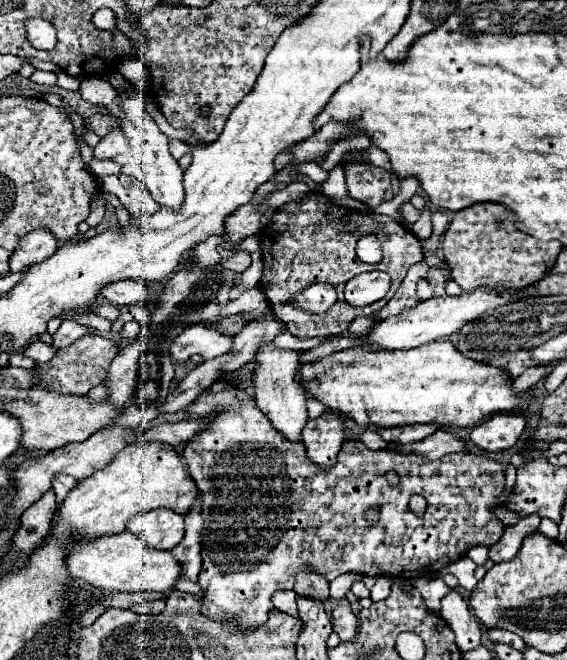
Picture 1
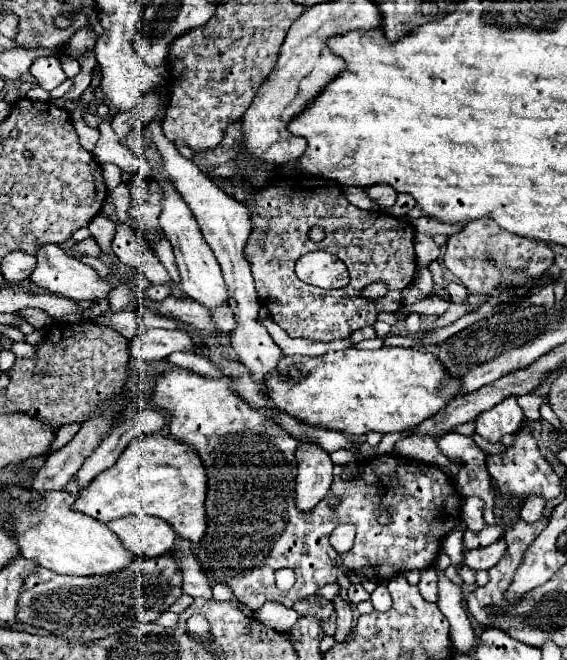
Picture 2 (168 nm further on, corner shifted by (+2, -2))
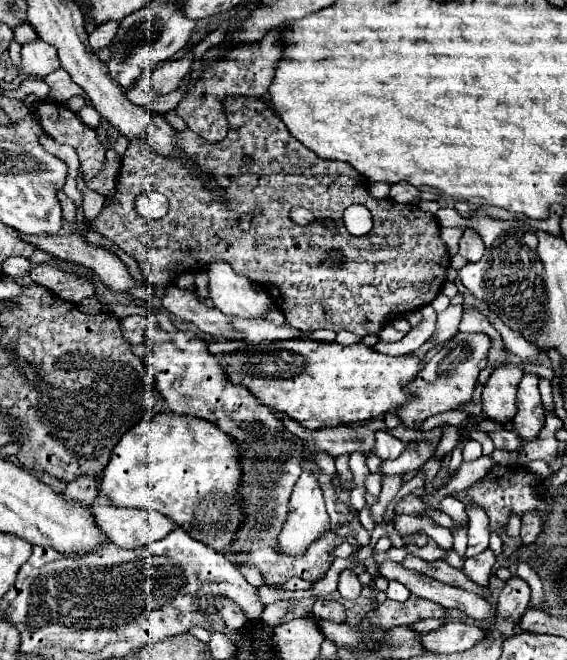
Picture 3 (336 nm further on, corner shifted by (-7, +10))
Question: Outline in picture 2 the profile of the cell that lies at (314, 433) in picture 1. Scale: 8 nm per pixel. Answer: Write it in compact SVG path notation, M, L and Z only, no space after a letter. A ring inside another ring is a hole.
M301 442L297 446L297 484L295 484L295 504L301 512L311 512L319 500L329 494L333 462L329 454L311 442Z

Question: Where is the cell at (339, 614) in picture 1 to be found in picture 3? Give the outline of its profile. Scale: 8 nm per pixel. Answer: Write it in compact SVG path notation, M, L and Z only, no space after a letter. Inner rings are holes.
M344 570L338 578L338 592L344 600L356 600L360 596L360 582L354 570Z

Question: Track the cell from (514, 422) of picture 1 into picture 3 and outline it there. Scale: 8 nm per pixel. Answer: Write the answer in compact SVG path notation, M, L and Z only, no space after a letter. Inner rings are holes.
M516 364L498 366L488 378L482 392L482 410L486 418L508 424L518 410L518 384L524 372Z

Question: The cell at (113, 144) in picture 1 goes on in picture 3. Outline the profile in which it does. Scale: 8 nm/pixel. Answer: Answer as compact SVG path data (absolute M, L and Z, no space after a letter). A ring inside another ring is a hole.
M192 52L184 54L182 58L176 60L168 60L162 66L158 66L152 76L150 76L150 86L158 92L158 94L168 94L172 90L178 88L178 82L182 80L182 76L190 70L194 56Z

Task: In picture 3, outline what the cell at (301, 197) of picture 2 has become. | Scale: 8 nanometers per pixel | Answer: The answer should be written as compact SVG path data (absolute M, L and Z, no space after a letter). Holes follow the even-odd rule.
M226 98L224 102L228 126L230 126L230 142L228 138L216 144L210 144L202 136L194 132L178 132L178 144L182 146L184 154L198 162L198 166L212 174L216 184L222 186L224 192L228 192L228 204L220 204L216 198L210 196L204 188L204 180L196 178L188 166L174 158L158 156L146 140L132 140L120 166L118 184L116 184L116 202L110 206L104 206L100 216L92 220L92 228L100 234L108 236L114 244L118 244L128 256L136 258L138 266L144 272L146 284L154 290L156 296L162 296L162 288L182 272L188 270L204 270L204 266L210 260L216 260L218 256L232 264L232 268L238 274L248 276L252 282L264 286L270 290L270 298L276 302L276 306L284 312L286 322L292 328L298 330L348 330L354 334L378 334L394 316L400 316L404 312L422 308L430 304L440 286L446 282L446 268L450 266L450 256L446 252L446 246L438 238L438 222L432 214L418 212L414 204L398 204L390 198L376 200L368 196L366 186L368 180L364 176L358 176L350 164L342 162L330 162L314 156L304 144L294 140L290 136L288 128L278 120L274 112L270 112L270 106L262 98ZM244 156L252 158L252 164L244 162ZM156 190L162 192L168 202L170 210L160 220L148 220L144 218L136 206L134 200L138 194ZM350 204L364 204L374 218L374 228L364 236L352 236L342 222L342 212ZM294 206L304 206L314 214L314 222L308 226L300 226L292 222L290 210ZM240 214L254 214L252 218L252 230L244 232L236 226L236 220ZM332 218L336 226L332 230L322 228L320 220ZM328 250L342 250L346 254L346 264L342 268L324 268L320 266L320 258Z

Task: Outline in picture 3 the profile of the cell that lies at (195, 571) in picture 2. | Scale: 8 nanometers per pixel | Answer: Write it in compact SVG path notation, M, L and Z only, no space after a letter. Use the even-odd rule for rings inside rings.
M218 598L220 600L220 604L222 604L222 620L226 622L226 626L230 628L230 630L240 630L240 628L244 628L246 626L246 622L248 622L248 618L246 618L246 614L242 612L242 608L238 606L238 604L234 604L232 602L232 598Z

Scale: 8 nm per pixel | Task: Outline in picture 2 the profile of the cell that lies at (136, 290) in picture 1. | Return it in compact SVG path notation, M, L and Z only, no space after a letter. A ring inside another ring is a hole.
M45 244L41 248L41 254L37 254L37 268L33 270L33 282L59 296L73 298L73 300L97 300L97 298L105 300L107 294L111 292L109 280L99 278L91 266L79 262L77 258L67 256L57 244Z

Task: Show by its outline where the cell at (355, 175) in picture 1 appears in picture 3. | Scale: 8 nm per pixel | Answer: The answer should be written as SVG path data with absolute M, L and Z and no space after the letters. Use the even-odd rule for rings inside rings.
M392 184L390 186L390 198L400 204L412 204L418 200L418 190L412 184Z

